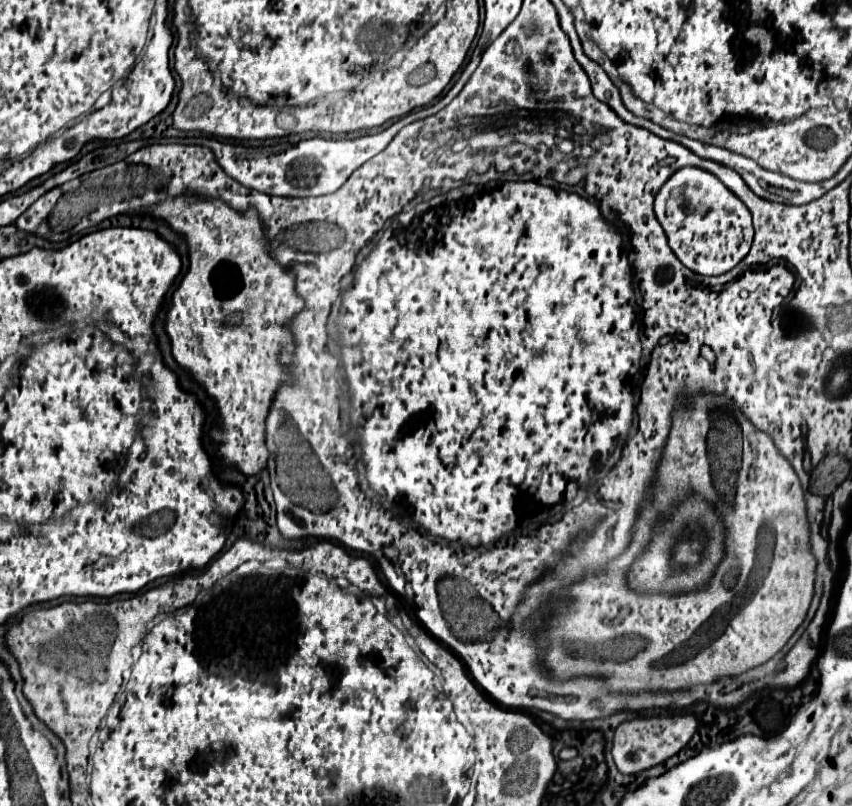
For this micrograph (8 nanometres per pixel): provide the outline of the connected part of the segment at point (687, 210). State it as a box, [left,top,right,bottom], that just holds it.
[654,169,754,275]

